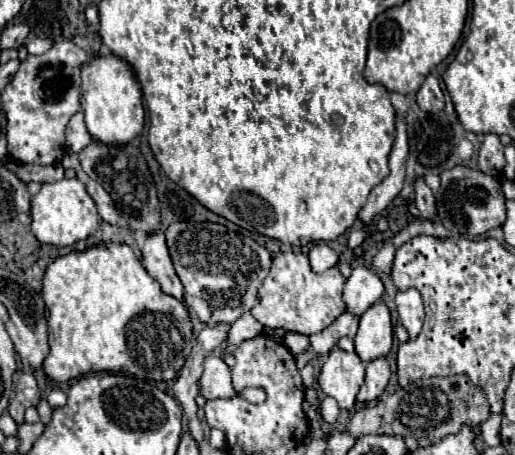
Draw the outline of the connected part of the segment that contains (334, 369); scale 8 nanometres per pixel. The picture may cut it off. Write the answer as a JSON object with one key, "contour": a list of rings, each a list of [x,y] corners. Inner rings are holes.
{"contour":[[[335,346],[321,368],[319,386],[327,396],[337,400],[339,408],[351,410],[357,392],[363,384],[363,378],[365,378],[365,366],[361,358]]]}

